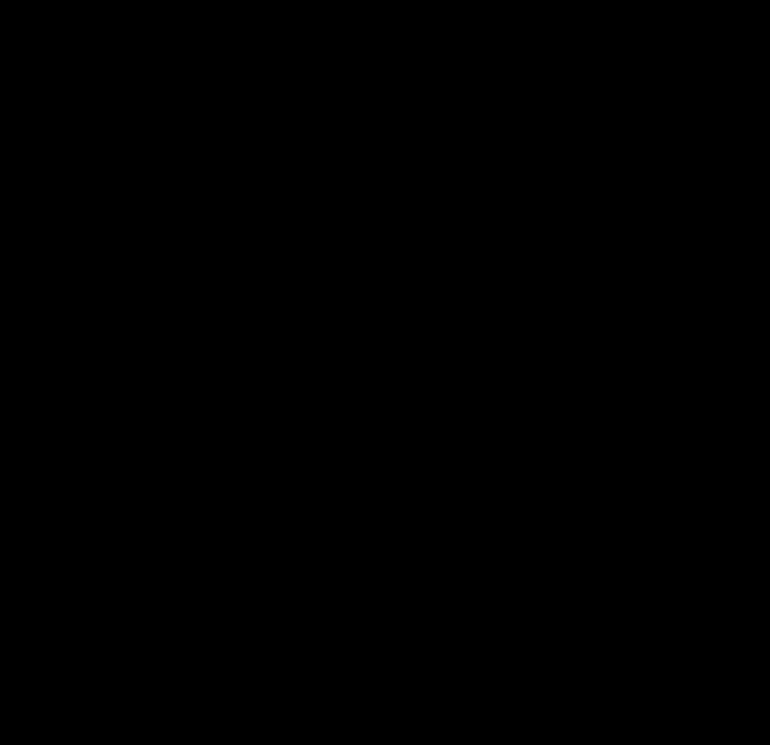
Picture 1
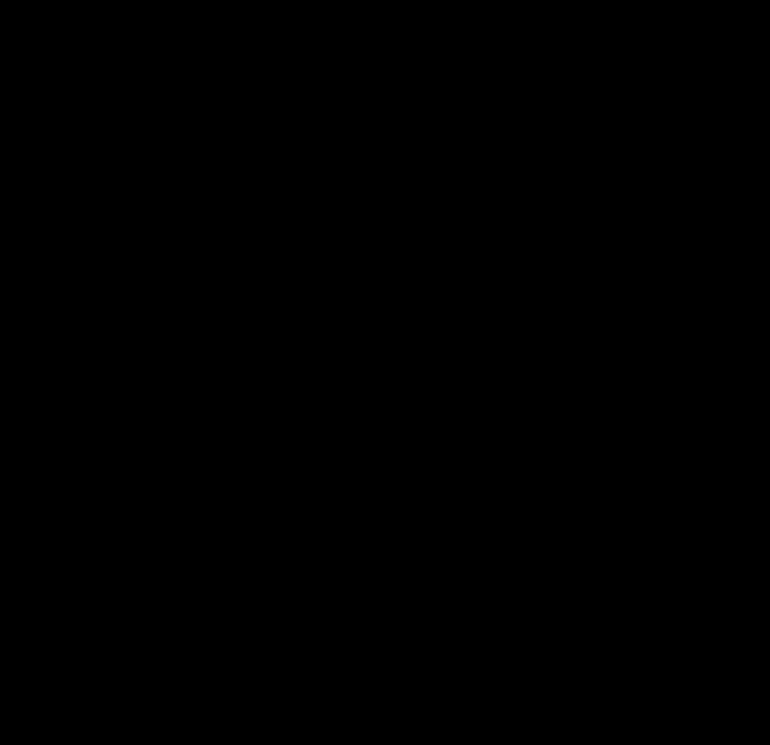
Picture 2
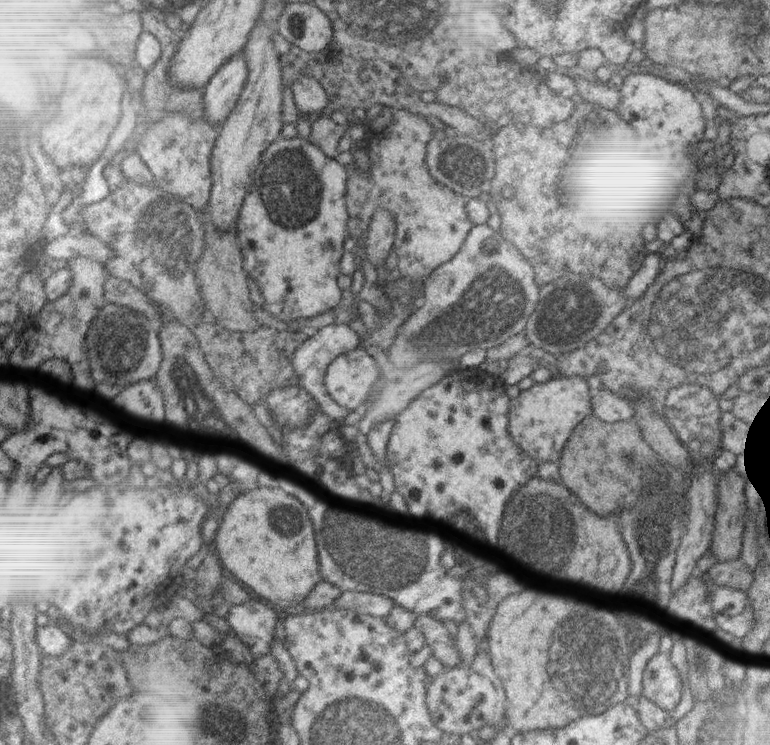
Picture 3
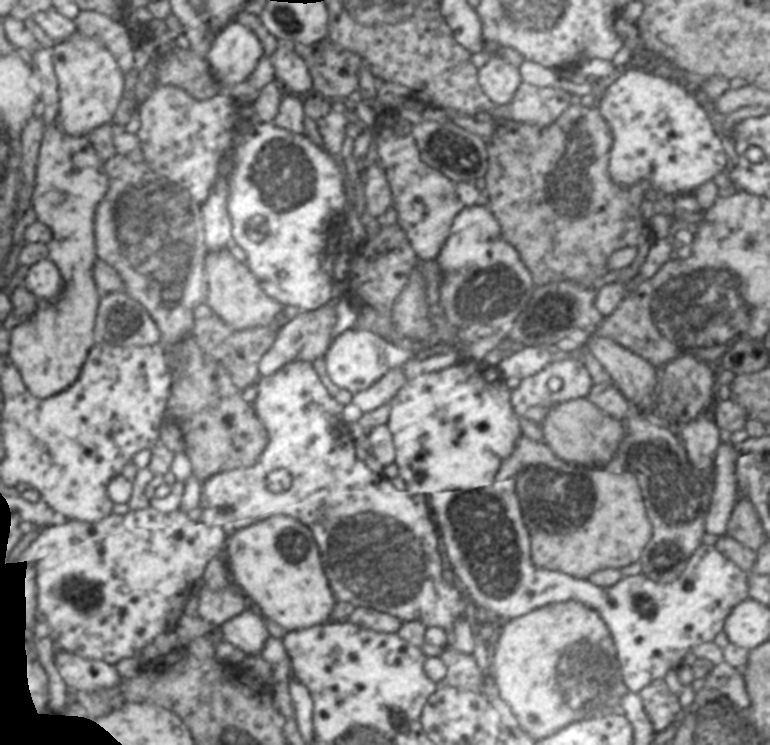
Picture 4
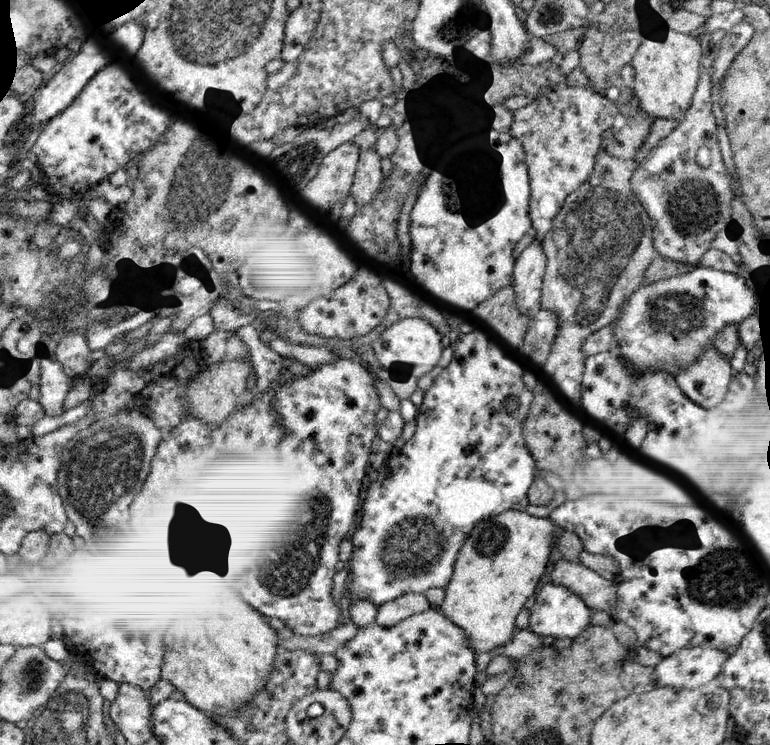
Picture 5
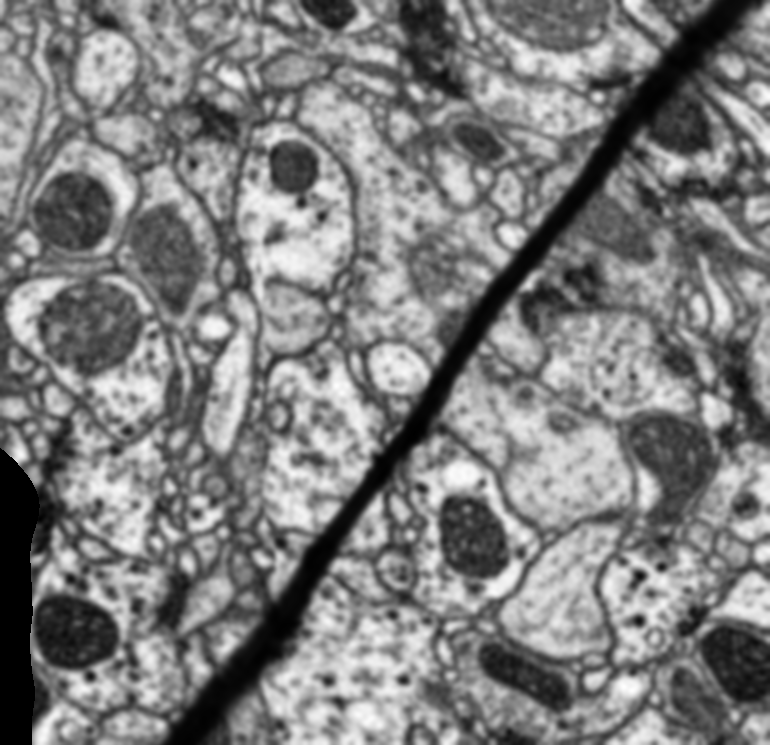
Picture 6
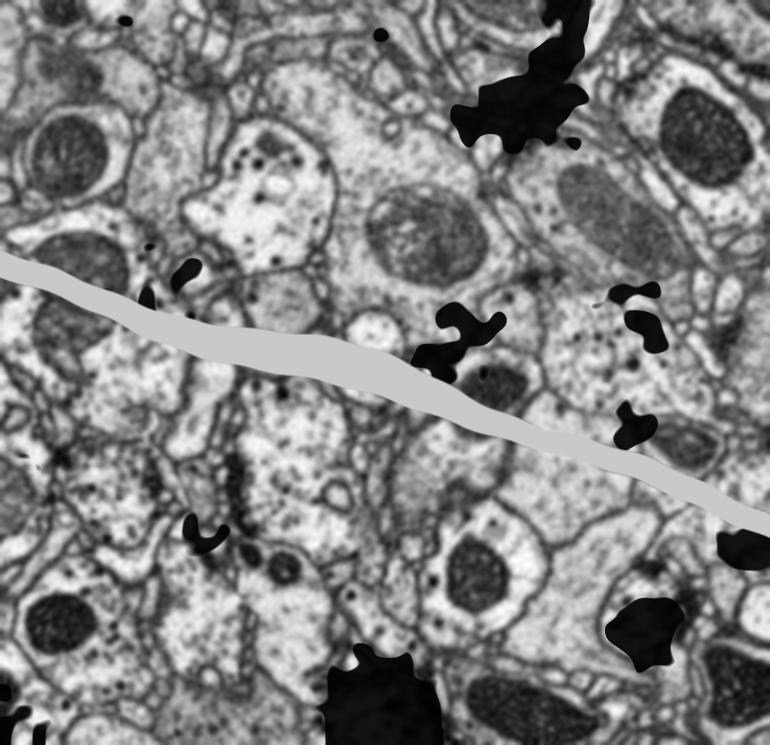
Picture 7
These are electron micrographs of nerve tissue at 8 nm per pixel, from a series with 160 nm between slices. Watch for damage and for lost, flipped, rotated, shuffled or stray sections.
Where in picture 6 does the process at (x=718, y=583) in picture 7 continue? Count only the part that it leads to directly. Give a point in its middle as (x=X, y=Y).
(x=737, y=554)

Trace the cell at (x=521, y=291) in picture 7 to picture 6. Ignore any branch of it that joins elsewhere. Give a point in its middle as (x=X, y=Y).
(x=502, y=323)

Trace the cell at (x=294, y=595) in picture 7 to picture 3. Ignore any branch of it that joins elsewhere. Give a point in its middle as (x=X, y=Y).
(x=265, y=538)

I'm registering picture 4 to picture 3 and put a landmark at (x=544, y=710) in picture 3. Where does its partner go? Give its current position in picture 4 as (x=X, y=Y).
(x=547, y=731)

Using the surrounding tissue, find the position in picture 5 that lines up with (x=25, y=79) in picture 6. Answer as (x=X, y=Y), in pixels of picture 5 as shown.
(x=742, y=68)

